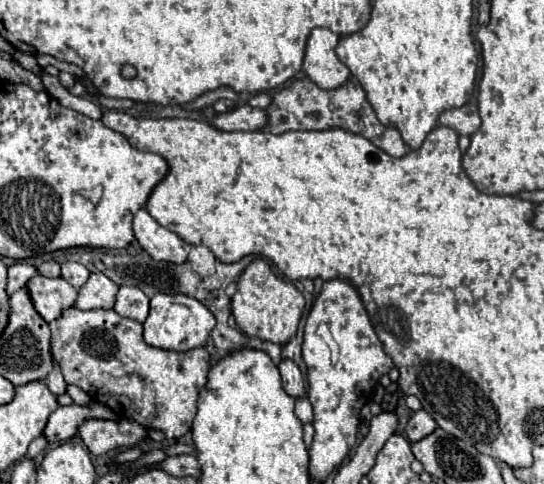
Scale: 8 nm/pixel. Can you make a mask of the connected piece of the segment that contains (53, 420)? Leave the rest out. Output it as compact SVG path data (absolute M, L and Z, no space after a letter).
M94 399L86 405L72 403L66 407L58 407L48 419L44 437L50 443L68 441L70 437L74 437L78 433L78 427L88 419L116 419L116 415L110 407L106 407Z

